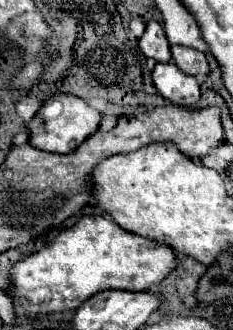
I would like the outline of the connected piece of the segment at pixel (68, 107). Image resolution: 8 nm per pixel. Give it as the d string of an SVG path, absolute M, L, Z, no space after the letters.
M55 93L43 101L37 115L31 119L31 145L37 149L45 149L51 153L71 153L75 151L87 137L97 133L101 125L101 113L91 107L85 99L69 93Z

